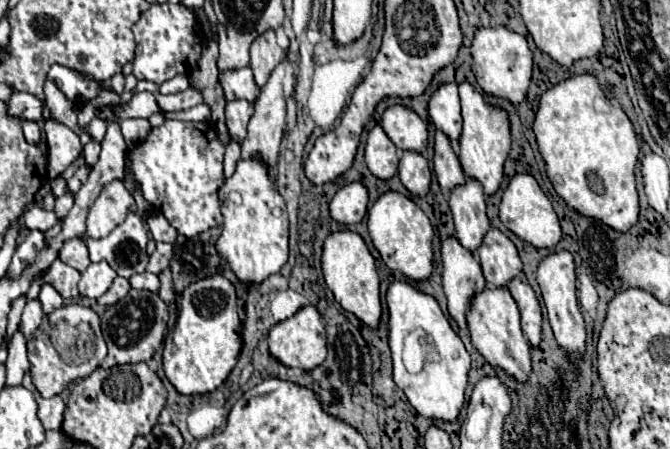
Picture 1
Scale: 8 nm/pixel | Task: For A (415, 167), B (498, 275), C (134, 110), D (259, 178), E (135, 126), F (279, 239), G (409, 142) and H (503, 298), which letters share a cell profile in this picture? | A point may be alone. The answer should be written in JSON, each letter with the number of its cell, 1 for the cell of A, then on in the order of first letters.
{"A":1,"B":2,"C":3,"D":4,"E":5,"F":4,"G":6,"H":7}

